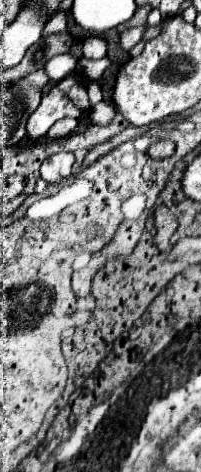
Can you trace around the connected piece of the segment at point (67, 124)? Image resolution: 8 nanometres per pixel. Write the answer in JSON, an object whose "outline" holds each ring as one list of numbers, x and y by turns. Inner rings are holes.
{"outline":[[64,118,64,120,58,120,48,132,46,132,46,138,48,140,60,140,60,138,66,138,70,136,78,126,78,120,74,118]]}

